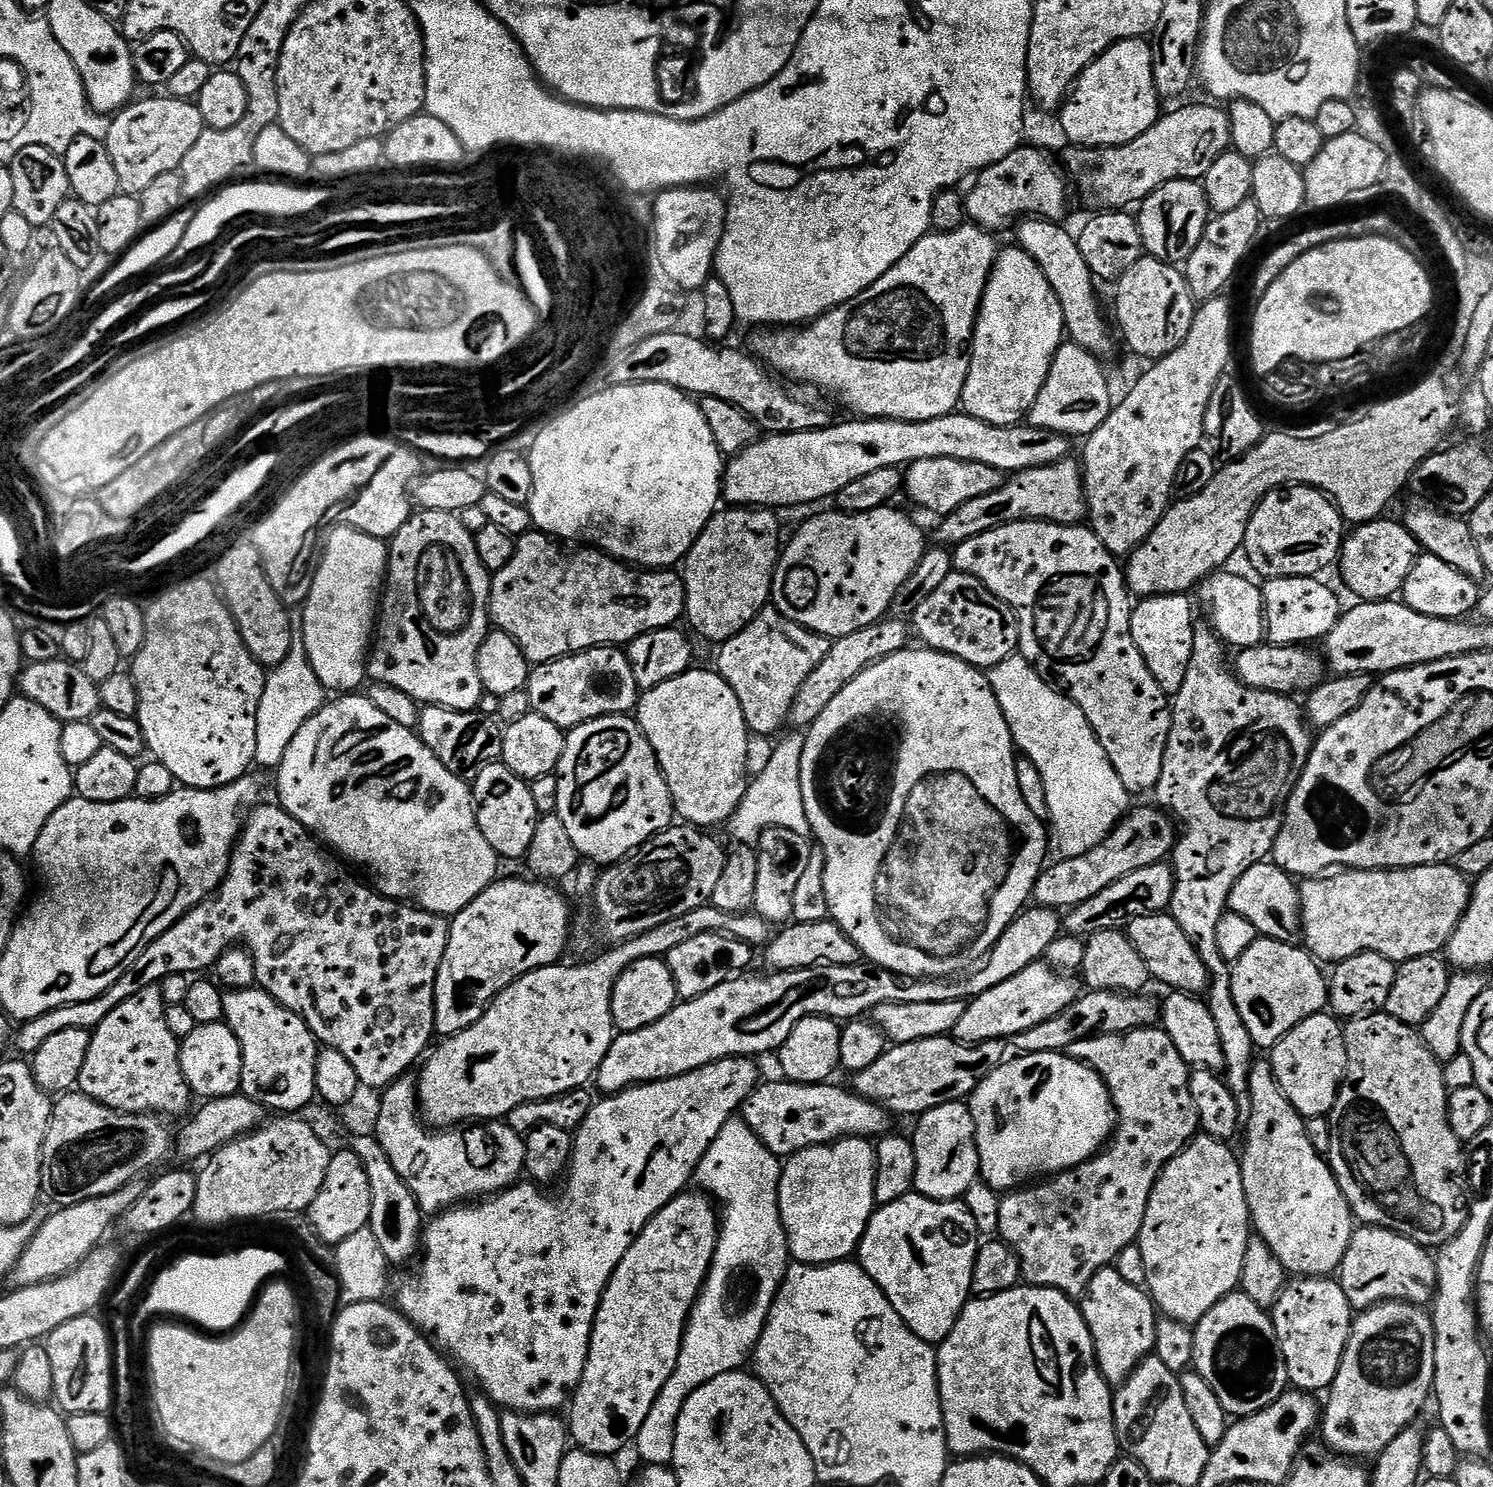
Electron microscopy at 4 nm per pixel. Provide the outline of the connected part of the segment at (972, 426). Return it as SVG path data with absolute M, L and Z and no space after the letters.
M957 410L951 416L930 418L926 422L906 422L905 420L869 420L867 418L848 418L845 424L829 423L826 428L818 428L810 432L785 432L768 434L757 439L727 461L722 481L722 496L729 505L745 508L796 508L799 504L816 504L819 500L839 497L850 482L858 482L858 478L866 478L866 474L874 474L874 470L905 466L925 460L926 458L954 458L974 462L982 466L990 466L1005 474L1015 474L1027 468L1041 468L1047 464L1056 464L1060 460L1069 459L1069 437L1057 432L1047 432L1031 426L994 426L982 422L978 418Z

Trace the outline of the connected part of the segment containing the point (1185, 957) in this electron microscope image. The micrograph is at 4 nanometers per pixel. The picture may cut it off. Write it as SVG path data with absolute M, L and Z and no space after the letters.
M1155 912L1149 916L1134 916L1126 925L1128 941L1142 954L1142 962L1146 962L1148 975L1153 981L1161 980L1169 984L1169 989L1189 994L1207 993L1210 983L1207 966L1200 961L1195 946L1190 938L1182 931L1182 926L1174 922L1170 914Z

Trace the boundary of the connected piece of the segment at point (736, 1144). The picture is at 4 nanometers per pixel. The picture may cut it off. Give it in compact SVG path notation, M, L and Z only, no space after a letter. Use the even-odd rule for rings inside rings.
M741 1115L731 1116L726 1120L726 1126L714 1138L710 1150L699 1160L694 1177L695 1183L714 1192L724 1206L724 1223L726 1227L720 1230L717 1237L716 1256L710 1269L711 1275L732 1276L729 1288L714 1288L701 1295L692 1320L680 1343L678 1354L674 1358L674 1366L670 1374L666 1374L666 1382L654 1394L650 1406L642 1412L642 1418L635 1423L634 1430L626 1441L628 1456L637 1466L654 1467L663 1461L668 1443L668 1424L671 1422L676 1403L686 1390L690 1390L698 1381L706 1378L711 1372L720 1368L730 1368L749 1359L752 1347L756 1341L758 1330L766 1318L766 1310L774 1298L780 1285L780 1278L786 1274L790 1266L788 1243L780 1217L778 1206L778 1190L776 1189L776 1171L780 1167L781 1157L774 1155L758 1137L753 1134Z

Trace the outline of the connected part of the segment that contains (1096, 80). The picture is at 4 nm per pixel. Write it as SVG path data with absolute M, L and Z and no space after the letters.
M1147 39L1123 40L1107 48L1085 68L1058 112L1069 142L1086 148L1118 148L1134 142L1162 115L1152 73L1152 45Z

